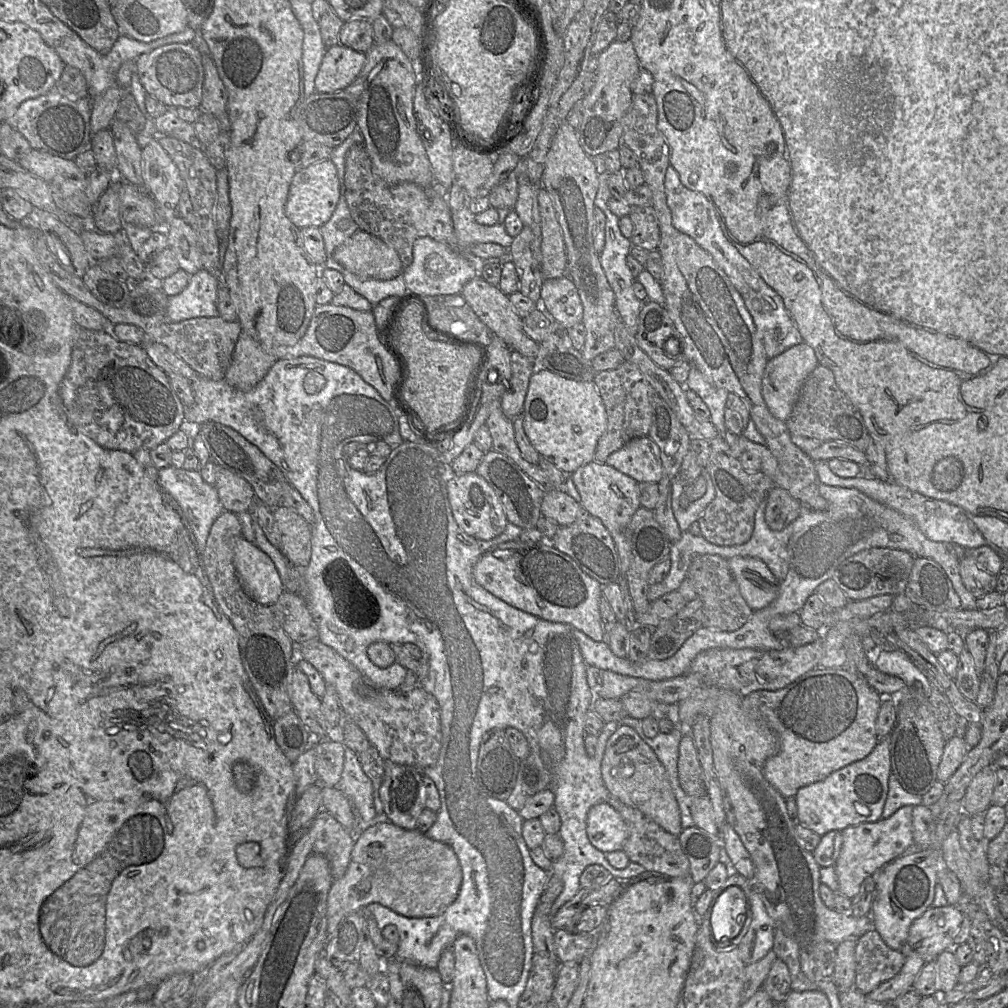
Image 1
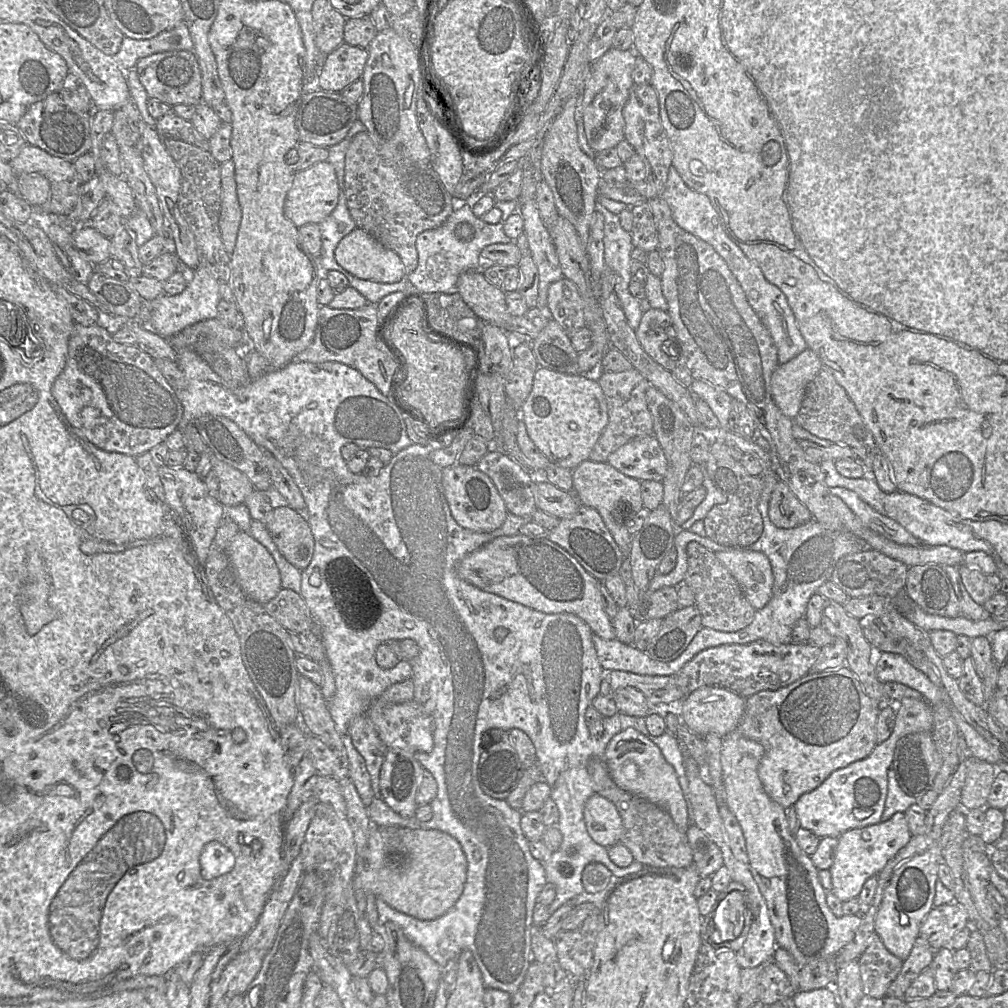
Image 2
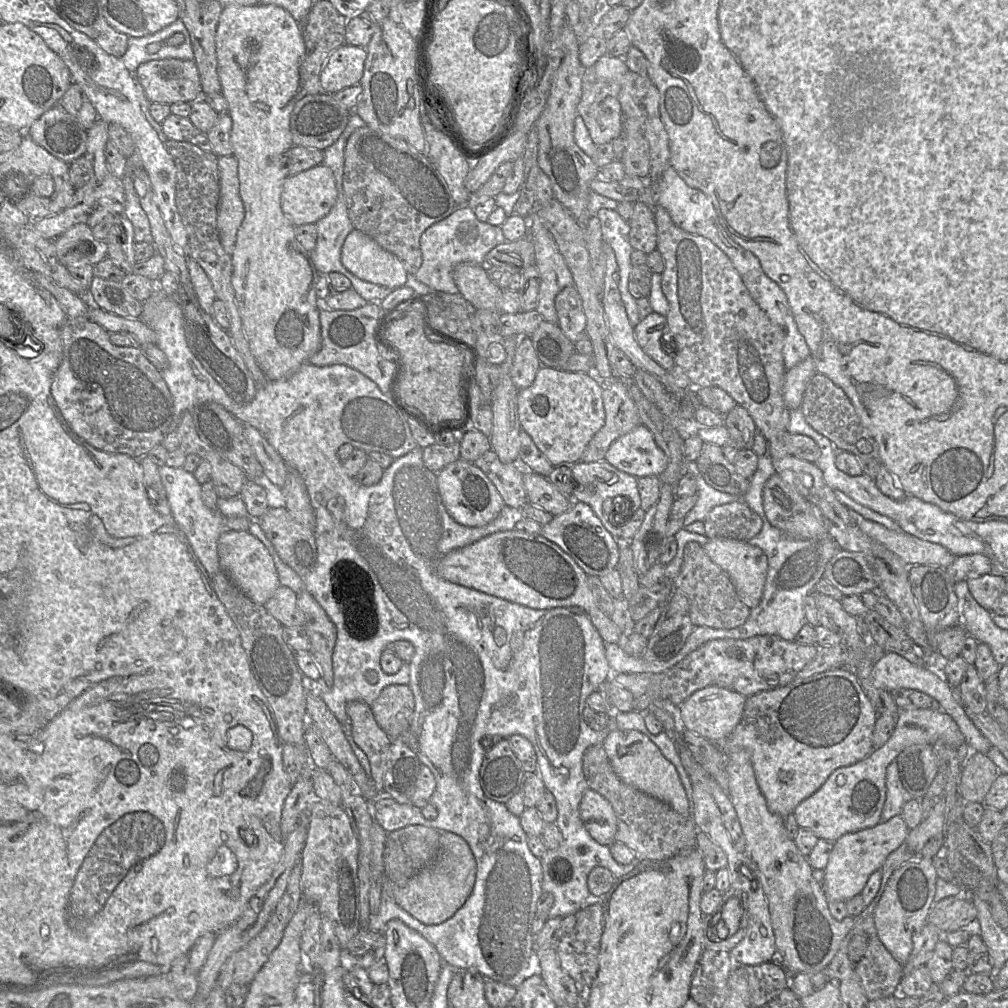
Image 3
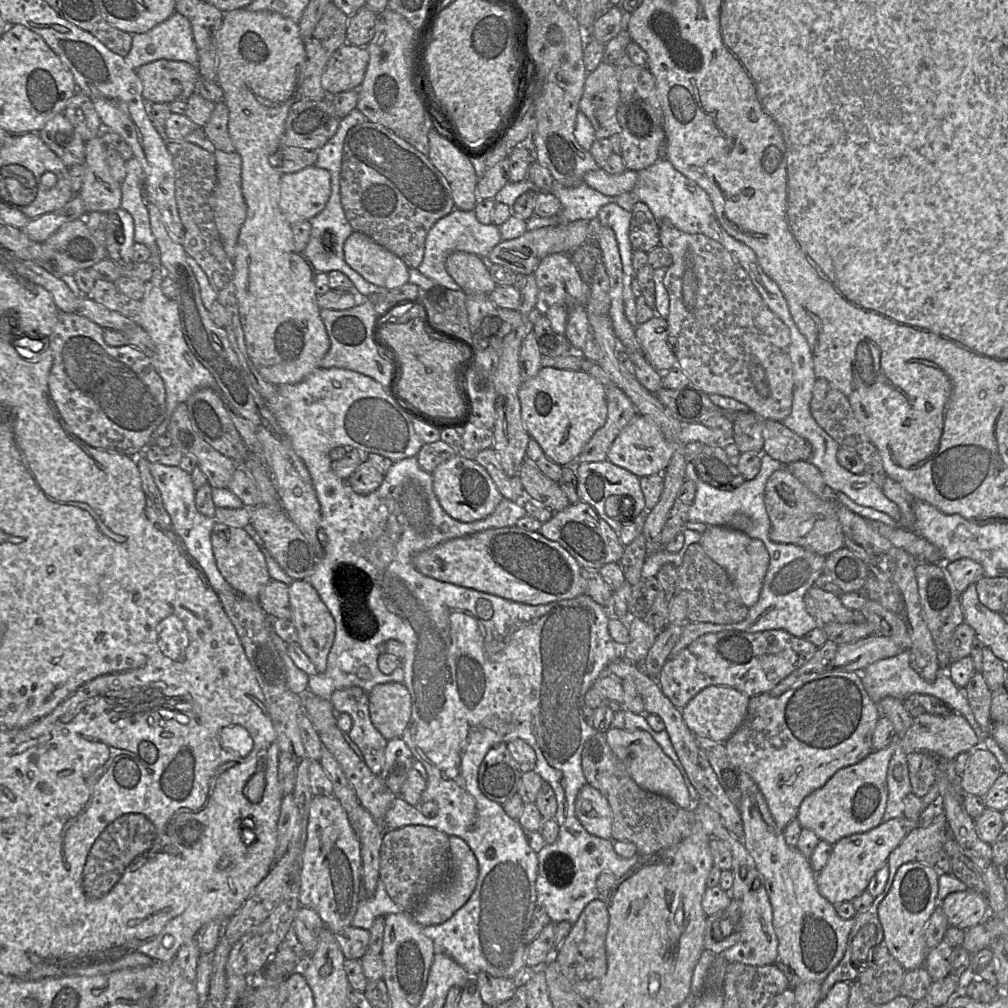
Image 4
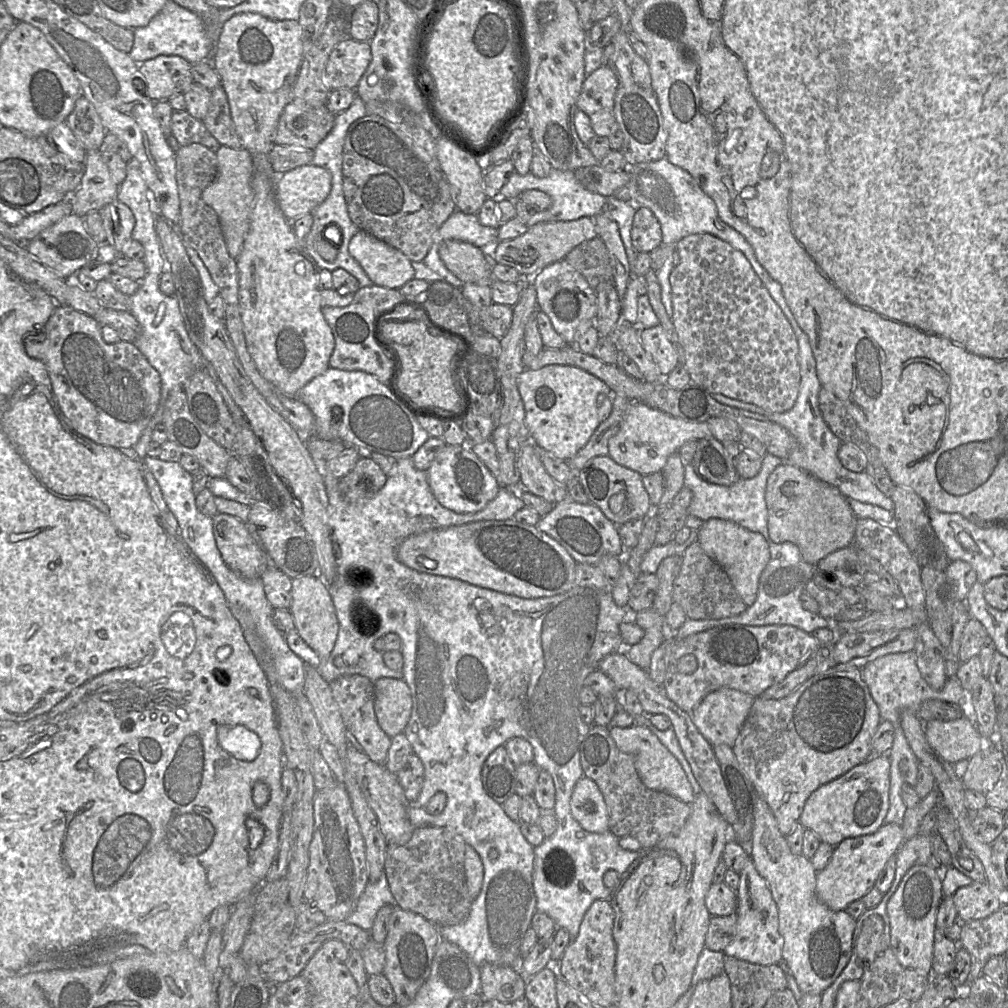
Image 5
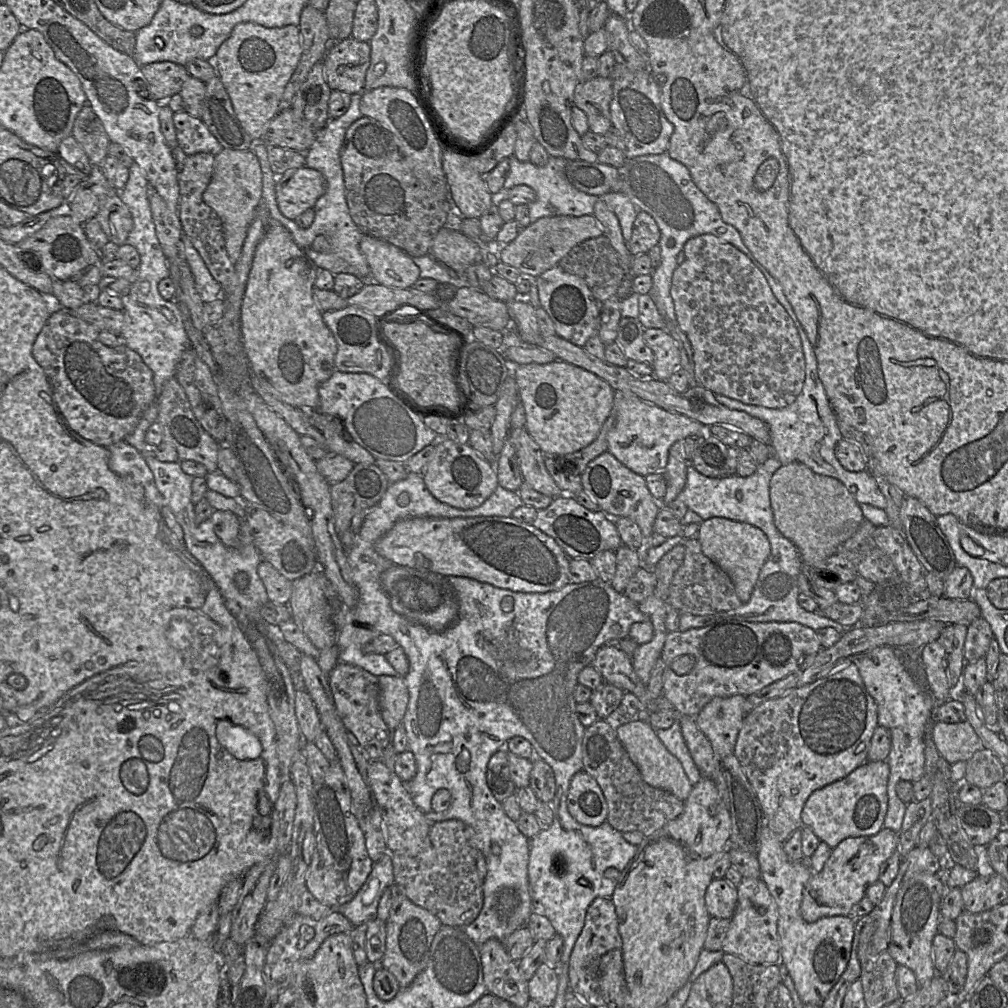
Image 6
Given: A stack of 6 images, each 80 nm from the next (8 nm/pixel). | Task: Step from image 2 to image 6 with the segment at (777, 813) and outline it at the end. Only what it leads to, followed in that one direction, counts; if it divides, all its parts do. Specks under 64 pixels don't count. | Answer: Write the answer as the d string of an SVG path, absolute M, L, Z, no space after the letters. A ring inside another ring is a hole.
M763 817L760 846L756 853L761 878L778 909L777 931L780 938L780 961L787 968L804 1005L821 1006L838 982L851 957L855 922L848 916L830 916L808 923L800 914L803 889L813 874L808 861L791 862Z

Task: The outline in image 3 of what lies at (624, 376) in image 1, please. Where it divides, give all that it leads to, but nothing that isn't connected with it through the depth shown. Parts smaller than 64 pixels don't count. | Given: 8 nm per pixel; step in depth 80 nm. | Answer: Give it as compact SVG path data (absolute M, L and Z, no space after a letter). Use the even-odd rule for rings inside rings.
M600 379L602 381L605 423L585 448L582 462L605 460L611 444L641 424L637 406L629 394L626 381L631 379Z

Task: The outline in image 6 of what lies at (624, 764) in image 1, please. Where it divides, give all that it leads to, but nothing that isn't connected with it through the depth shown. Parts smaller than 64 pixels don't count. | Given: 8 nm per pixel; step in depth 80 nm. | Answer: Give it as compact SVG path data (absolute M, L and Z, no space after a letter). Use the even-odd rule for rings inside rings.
M631 721L617 728L616 733L647 784L665 790L682 801L688 798L693 785L690 783L681 762L667 750L649 722Z

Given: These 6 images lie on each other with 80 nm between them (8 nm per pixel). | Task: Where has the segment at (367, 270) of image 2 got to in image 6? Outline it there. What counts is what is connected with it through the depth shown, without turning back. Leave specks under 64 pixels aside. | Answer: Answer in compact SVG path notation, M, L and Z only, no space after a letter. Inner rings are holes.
M364 234L359 248L367 259L370 278L375 283L407 289L420 278L420 269L412 257L386 240Z

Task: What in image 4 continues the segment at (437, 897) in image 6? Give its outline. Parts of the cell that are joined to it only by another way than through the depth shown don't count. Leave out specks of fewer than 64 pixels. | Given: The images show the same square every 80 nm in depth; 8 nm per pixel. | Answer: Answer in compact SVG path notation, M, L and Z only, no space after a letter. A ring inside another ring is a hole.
M424 825L405 826L399 829L386 830L380 850L379 880L385 884L390 898L401 907L402 913L411 914L419 902L434 888L445 884L451 876L449 836L435 828Z

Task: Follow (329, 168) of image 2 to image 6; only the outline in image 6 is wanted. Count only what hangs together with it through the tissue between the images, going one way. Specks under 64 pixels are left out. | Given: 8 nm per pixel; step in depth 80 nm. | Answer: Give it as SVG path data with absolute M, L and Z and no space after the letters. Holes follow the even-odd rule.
M305 165L277 176L275 192L281 213L295 220L306 210L314 208L317 200L326 192L326 180L321 172Z

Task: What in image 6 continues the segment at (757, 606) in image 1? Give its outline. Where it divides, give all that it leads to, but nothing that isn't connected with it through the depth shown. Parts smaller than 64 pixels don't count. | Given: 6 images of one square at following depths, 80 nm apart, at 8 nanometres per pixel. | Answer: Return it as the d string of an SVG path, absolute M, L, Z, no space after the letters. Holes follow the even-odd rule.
M713 517L701 522L697 539L703 553L729 575L741 602L748 602L760 570L770 555L770 542L765 533L748 523Z

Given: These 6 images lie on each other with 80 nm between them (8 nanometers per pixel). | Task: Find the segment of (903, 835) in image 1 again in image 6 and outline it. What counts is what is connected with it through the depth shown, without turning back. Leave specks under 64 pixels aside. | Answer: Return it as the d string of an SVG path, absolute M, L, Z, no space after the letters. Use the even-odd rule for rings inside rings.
M882 828L876 835L849 837L834 849L819 873L813 873L803 889L800 906L802 918L812 923L823 917L848 916L852 907L865 895L880 873L881 865L897 851L899 834Z

